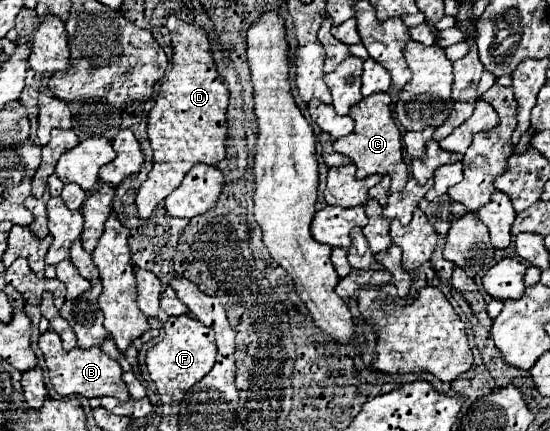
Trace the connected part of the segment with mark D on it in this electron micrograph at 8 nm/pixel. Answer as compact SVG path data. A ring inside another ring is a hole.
M168 16L166 26L172 36L174 56L166 82L160 86L156 106L148 116L148 138L154 150L154 166L136 196L140 218L150 218L154 208L180 186L182 178L194 164L202 162L214 166L226 156L226 108L230 92L216 70L210 40L202 28L186 24L176 16Z

